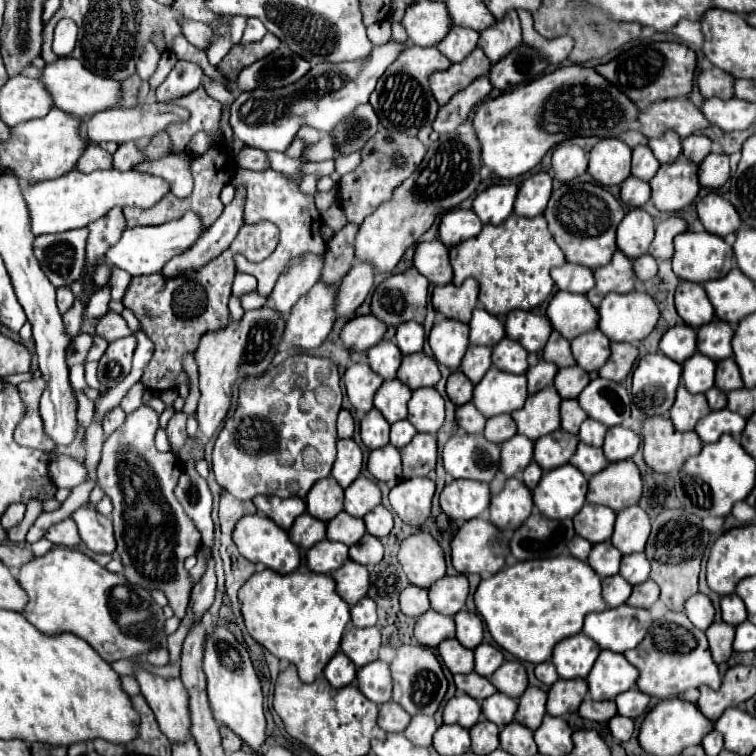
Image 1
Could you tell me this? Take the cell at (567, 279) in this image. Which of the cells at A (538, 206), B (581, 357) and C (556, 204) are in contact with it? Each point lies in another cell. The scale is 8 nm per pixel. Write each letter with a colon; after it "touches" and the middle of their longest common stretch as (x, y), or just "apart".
A: apart
B: apart
C: touches (580, 264)

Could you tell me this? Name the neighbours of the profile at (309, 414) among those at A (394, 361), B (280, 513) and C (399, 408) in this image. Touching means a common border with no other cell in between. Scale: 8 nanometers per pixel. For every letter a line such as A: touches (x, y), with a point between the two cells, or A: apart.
A: apart
B: touches (278, 497)
C: apart

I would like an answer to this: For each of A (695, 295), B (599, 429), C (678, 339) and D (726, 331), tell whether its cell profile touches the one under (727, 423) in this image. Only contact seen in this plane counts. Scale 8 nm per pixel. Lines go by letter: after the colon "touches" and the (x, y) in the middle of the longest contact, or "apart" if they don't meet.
A: apart
B: apart
C: apart
D: apart

